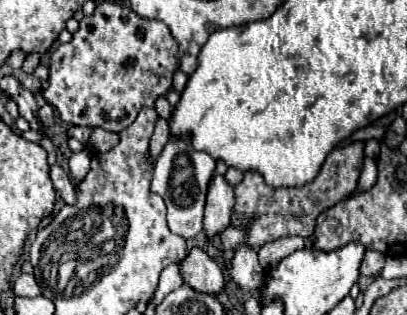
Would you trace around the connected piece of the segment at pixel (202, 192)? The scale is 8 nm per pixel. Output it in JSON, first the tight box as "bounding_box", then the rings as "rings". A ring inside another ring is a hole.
{"bounding_box":[151,139,215,239],"rings":[[[169,139],[169,143],[163,147],[151,181],[151,191],[161,195],[167,205],[167,223],[169,229],[185,239],[195,237],[203,229],[203,209],[205,209],[205,197],[209,183],[215,175],[215,159],[209,153],[203,151],[191,151],[193,147],[189,143],[183,143],[181,139]]]}

